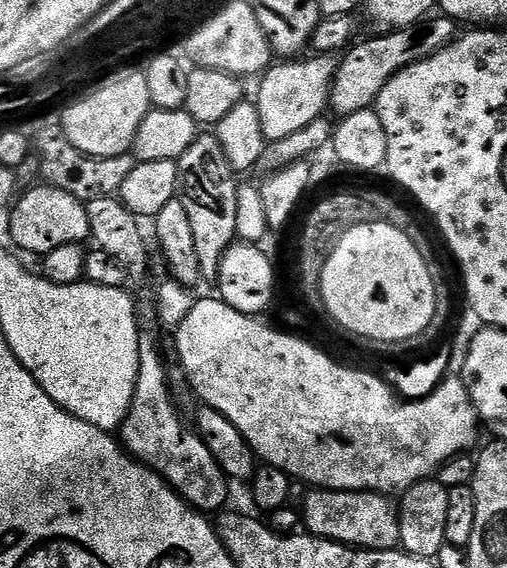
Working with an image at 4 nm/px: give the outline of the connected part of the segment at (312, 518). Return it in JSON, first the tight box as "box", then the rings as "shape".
{"box":[301,490,399,552],"shape":[[[311,490],[301,503],[301,520],[306,531],[322,540],[335,540],[348,548],[385,552],[399,544],[399,513],[386,495],[378,492],[333,492]]]}

